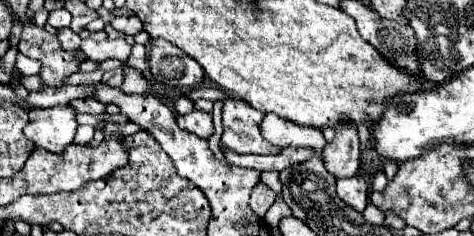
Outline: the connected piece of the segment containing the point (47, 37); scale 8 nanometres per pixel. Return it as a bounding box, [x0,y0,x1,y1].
[19,24,87,86]

